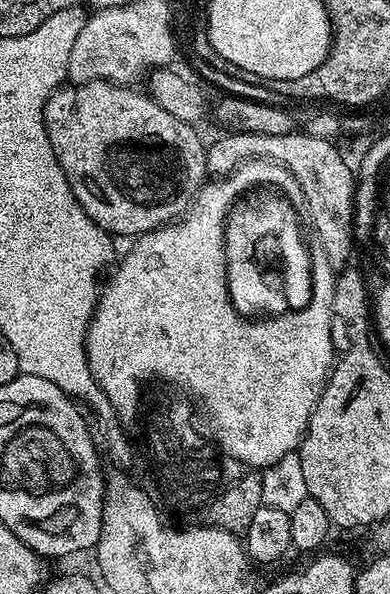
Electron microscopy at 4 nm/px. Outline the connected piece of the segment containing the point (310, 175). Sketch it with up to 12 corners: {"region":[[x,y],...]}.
{"region":[[228,132],[207,147],[223,176],[251,158],[298,180],[334,268],[354,247],[357,179],[335,141]]}

